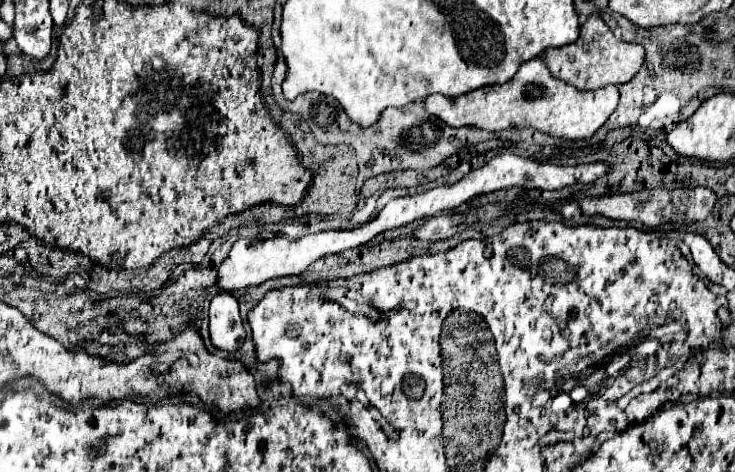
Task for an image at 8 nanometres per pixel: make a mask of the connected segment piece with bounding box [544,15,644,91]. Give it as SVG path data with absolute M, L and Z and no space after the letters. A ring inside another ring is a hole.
M590 15L588 21L580 27L578 41L558 49L548 47L544 51L544 63L556 79L566 81L578 91L594 91L606 85L620 85L630 81L644 63L644 47L640 43L626 43L616 39L600 15Z

